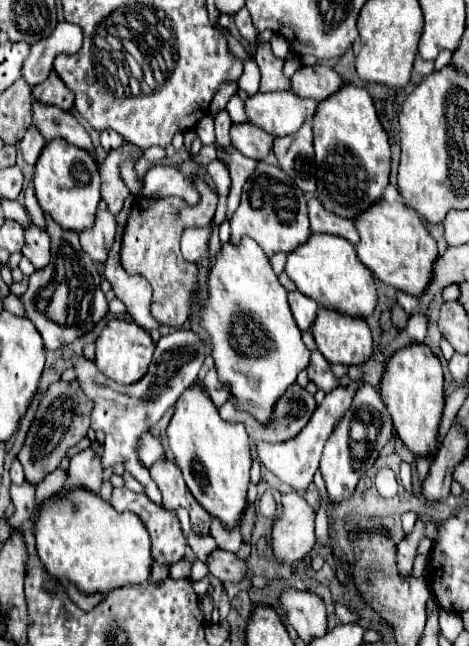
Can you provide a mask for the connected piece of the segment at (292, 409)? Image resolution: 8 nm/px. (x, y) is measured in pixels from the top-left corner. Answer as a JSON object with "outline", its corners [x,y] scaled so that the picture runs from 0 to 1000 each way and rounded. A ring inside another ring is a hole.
{"outline":[[[620,594],[620,598],[608,604],[603,616],[595,616],[595,622],[586,625],[586,635],[582,635],[582,641],[578,641],[578,653],[569,653],[569,656],[557,656],[548,647],[535,647],[535,641],[510,635],[510,632],[501,628],[501,622],[493,622],[493,619],[471,628],[471,647],[484,650],[484,653],[514,653],[514,656],[522,656],[527,672],[531,672],[531,678],[535,678],[539,684],[578,684],[578,687],[591,687],[591,684],[608,684],[608,681],[633,675],[638,666],[646,666],[646,659],[659,653],[659,647],[663,647],[672,628],[676,628],[676,622],[672,622],[672,613],[667,613],[667,610],[659,610],[659,607],[655,607],[650,601],[642,601],[638,594]]]}

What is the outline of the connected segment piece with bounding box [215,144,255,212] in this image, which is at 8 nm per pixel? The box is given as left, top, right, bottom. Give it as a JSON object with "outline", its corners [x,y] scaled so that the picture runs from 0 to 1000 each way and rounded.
{"outline":[[[458,223],[458,232],[467,238],[467,248],[475,248],[493,266],[493,276],[497,276],[497,288],[493,288],[493,300],[488,300],[488,322],[484,328],[501,328],[501,322],[510,319],[510,310],[514,310],[514,291],[522,285],[522,279],[535,272],[535,266],[544,263],[544,248],[518,241],[514,235],[505,235],[497,226],[484,226],[480,232]]]}

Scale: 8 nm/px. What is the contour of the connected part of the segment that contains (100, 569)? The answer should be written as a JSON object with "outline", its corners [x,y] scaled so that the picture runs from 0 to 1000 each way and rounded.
{"outline":[[[151,759],[134,771],[100,771],[70,808],[79,858],[104,889],[156,901],[181,920],[228,920],[258,907],[309,904],[326,873],[318,827],[279,793],[249,793],[194,759]]]}

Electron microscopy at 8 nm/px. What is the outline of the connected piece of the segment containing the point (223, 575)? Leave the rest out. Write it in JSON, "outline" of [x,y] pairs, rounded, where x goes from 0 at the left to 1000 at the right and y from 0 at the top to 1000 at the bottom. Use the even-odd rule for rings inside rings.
{"outline":[[[471,848],[454,851],[441,867],[437,867],[446,885],[467,895],[471,901],[488,898],[488,901],[510,901],[522,889],[522,870],[505,867],[505,861],[497,854],[480,854]]]}

